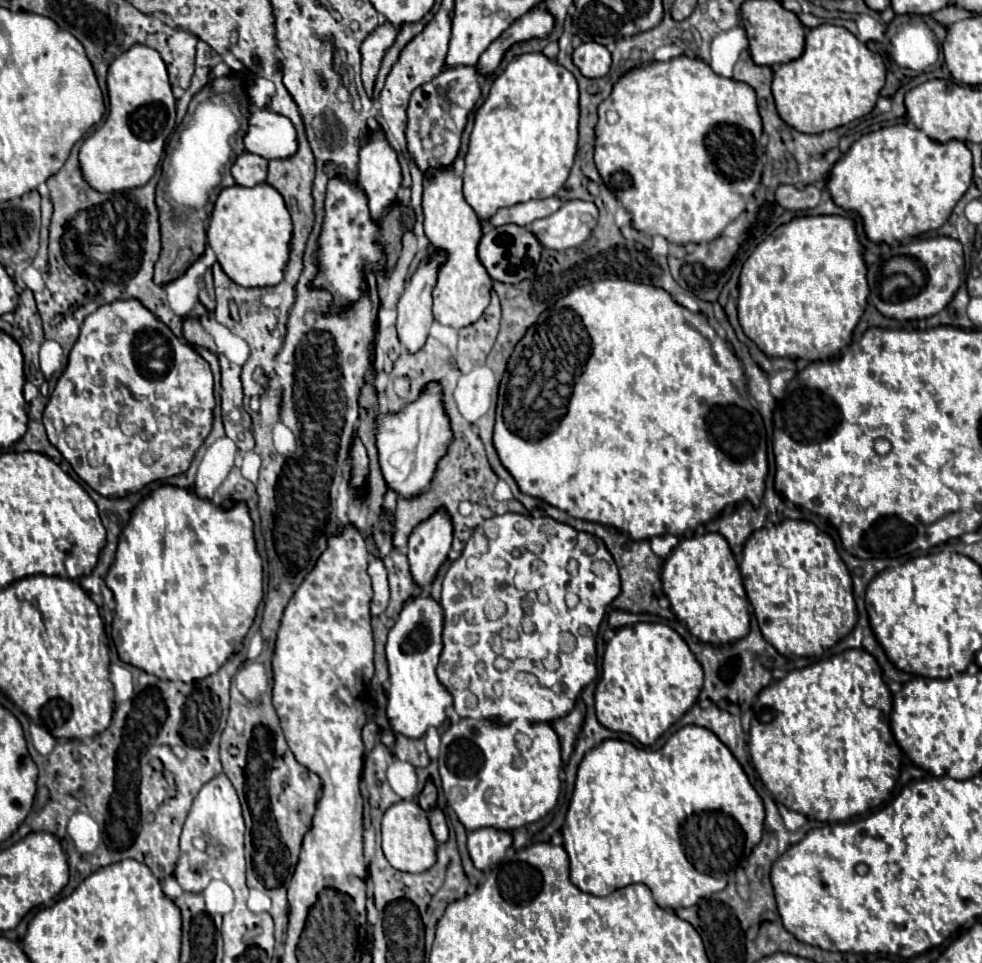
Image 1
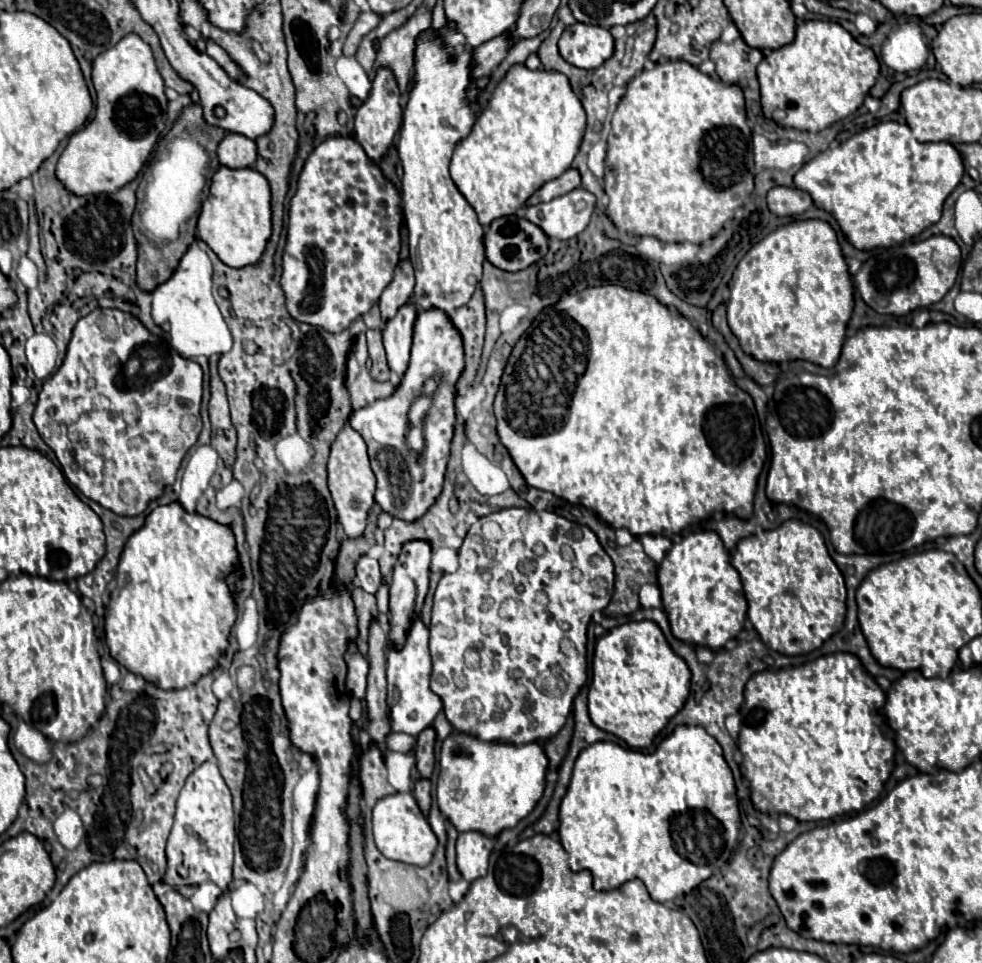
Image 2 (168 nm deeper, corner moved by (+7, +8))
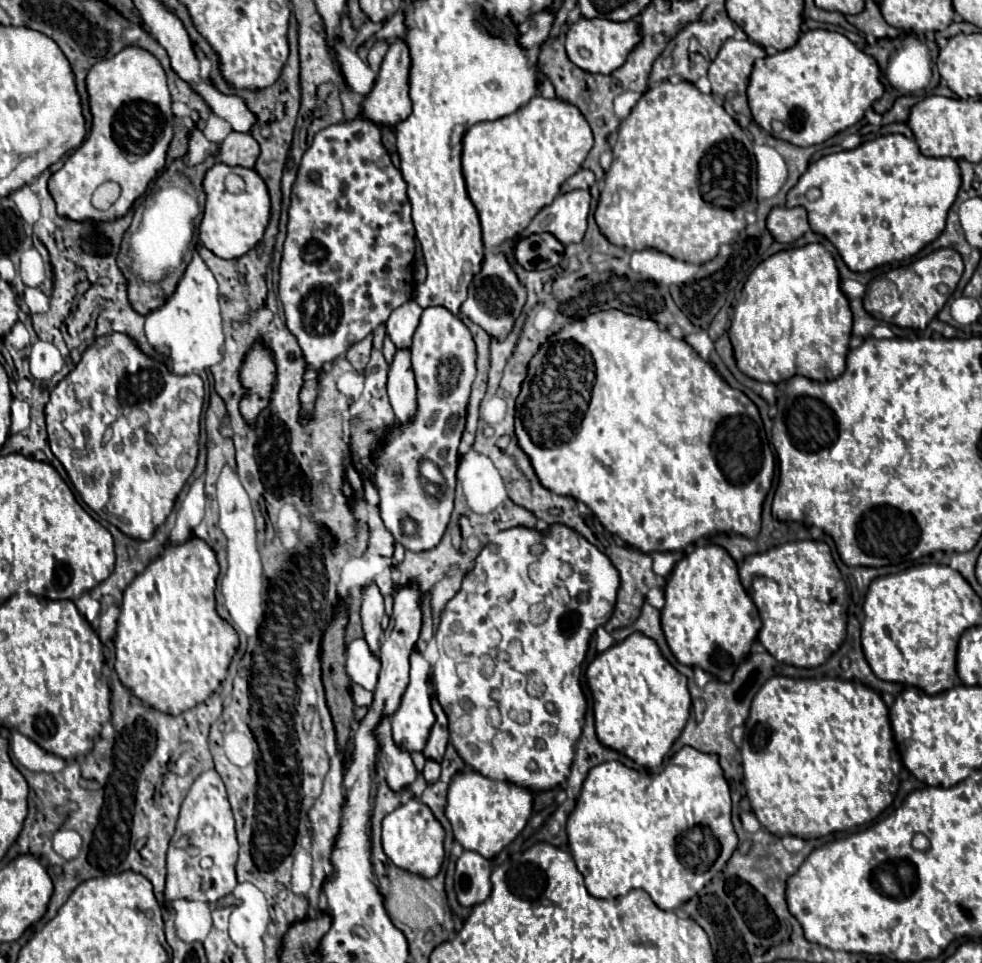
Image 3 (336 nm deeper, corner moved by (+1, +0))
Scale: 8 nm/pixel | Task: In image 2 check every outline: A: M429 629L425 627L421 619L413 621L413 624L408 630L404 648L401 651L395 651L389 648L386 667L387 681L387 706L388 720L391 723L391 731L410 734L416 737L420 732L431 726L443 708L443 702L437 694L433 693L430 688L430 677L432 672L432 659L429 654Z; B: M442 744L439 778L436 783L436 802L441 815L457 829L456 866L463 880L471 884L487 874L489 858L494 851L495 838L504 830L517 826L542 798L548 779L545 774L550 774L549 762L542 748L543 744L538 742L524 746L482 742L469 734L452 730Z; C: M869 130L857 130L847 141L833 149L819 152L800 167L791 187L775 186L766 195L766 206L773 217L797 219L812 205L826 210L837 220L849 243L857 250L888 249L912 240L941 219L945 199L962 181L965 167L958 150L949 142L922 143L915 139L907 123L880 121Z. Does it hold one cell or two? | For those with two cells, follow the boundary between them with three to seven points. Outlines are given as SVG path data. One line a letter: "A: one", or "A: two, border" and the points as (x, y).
A: one
B: two, border (458, 833), (470, 830), (478, 831), (494, 839)
C: two, border (792, 186), (802, 189), (810, 197), (813, 204)

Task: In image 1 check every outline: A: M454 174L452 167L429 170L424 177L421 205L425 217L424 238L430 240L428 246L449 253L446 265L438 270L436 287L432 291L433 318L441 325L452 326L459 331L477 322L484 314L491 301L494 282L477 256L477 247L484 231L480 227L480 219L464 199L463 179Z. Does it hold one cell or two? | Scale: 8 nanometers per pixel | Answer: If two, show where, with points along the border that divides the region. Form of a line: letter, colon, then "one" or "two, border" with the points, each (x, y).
A: one

